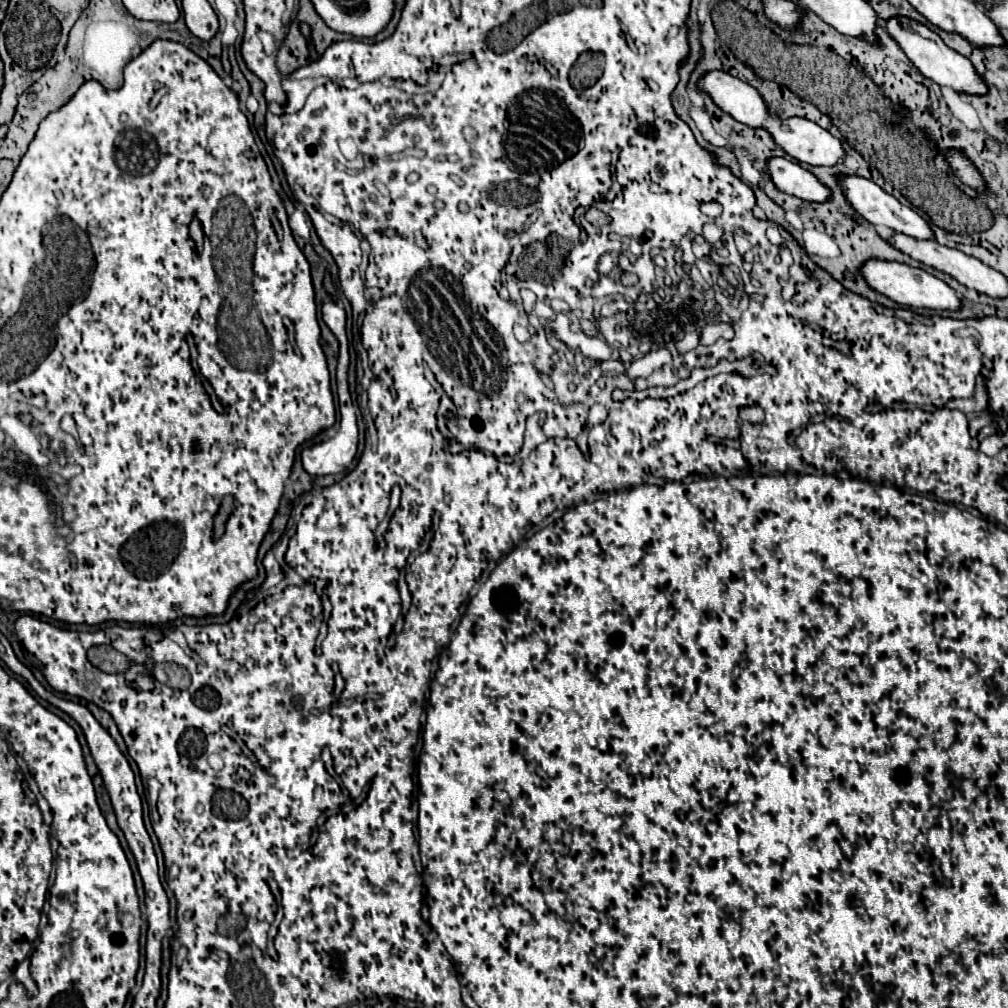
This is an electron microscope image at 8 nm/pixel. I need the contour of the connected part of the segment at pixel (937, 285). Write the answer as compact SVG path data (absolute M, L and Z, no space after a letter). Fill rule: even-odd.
M869 260L863 264L861 272L873 290L877 290L879 294L891 298L893 302L901 306L929 308L929 310L959 310L961 308L961 298L957 296L957 292L951 286L947 286L943 280L935 278L933 274L921 268L913 268L913 266L899 264L899 262Z

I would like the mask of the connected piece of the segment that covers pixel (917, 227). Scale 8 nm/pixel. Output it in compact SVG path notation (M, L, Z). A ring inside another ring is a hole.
M847 176L847 178L841 180L841 186L845 188L845 194L847 194L849 204L863 218L867 218L871 224L875 224L875 226L887 226L887 228L891 228L891 230L895 230L899 234L905 234L909 238L915 238L915 240L935 240L933 228L929 226L929 222L917 210L913 210L911 206L901 204L895 196L887 194L885 190L881 190L875 182L865 180L865 178L859 178L859 176Z

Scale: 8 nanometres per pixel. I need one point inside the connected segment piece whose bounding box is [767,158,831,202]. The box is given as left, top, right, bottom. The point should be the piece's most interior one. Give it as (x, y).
(789, 177)

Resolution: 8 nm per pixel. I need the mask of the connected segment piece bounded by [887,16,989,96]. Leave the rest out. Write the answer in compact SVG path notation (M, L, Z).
M891 18L887 20L887 32L901 44L901 48L905 50L905 54L909 56L909 60L923 72L923 76L927 76L929 80L933 80L939 86L947 86L957 94L969 94L969 96L985 96L989 94L989 86L987 82L975 72L975 66L961 56L959 52L951 50L949 46L945 46L945 42L927 26L921 26L909 18Z

